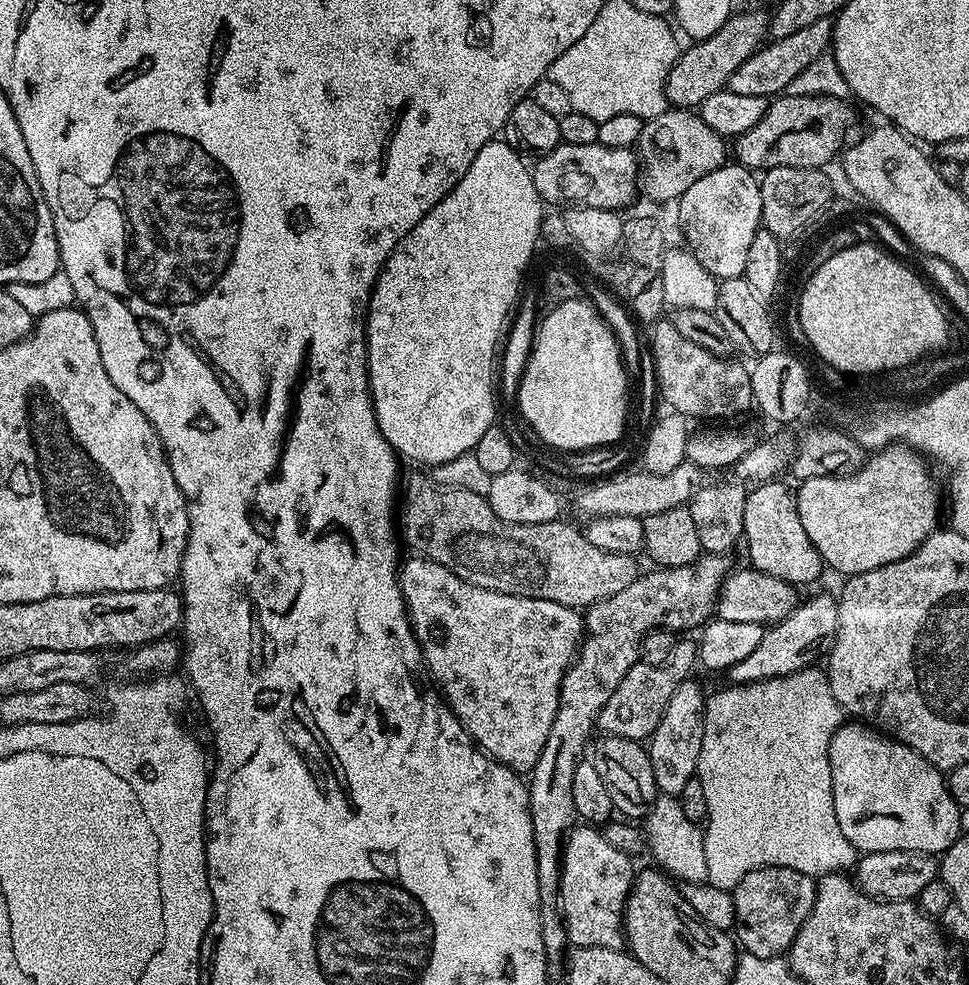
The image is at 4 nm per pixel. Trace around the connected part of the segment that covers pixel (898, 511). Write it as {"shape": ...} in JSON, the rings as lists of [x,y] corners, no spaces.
{"shape":[[[897,442],[873,451],[856,472],[803,481],[800,488],[795,489],[798,518],[802,518],[802,527],[806,529],[810,542],[814,542],[825,565],[831,571],[833,568],[836,572],[844,572],[845,577],[857,576],[866,570],[906,558],[931,532],[937,531],[942,492],[936,489],[931,470],[929,461],[921,453]]]}

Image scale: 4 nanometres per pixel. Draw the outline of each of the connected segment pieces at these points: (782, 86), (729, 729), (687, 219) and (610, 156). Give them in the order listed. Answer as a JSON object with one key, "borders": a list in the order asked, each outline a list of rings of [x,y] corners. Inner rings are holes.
{"borders":[[[[831,19],[819,20],[814,22],[814,26],[806,26],[798,30],[798,34],[790,34],[790,38],[765,43],[750,58],[746,58],[746,62],[742,62],[742,66],[738,66],[734,74],[730,74],[727,91],[734,94],[747,94],[754,98],[759,96],[775,98],[787,93],[794,78],[802,74],[819,56],[829,51],[832,43],[832,25]]],[[[819,667],[793,672],[781,680],[763,680],[760,683],[727,685],[724,690],[711,694],[705,699],[702,749],[696,759],[696,778],[702,782],[707,802],[708,818],[704,823],[704,842],[707,866],[707,883],[718,889],[732,891],[738,882],[750,872],[770,865],[786,866],[813,878],[844,874],[855,869],[858,859],[856,848],[838,830],[838,818],[832,805],[832,763],[828,757],[832,736],[845,723],[846,713],[834,694],[828,688],[828,677]]],[[[727,164],[698,179],[678,201],[680,222],[690,252],[716,279],[741,276],[747,251],[754,234],[760,230],[763,216],[759,179],[744,165]]],[[[560,143],[554,151],[539,157],[531,165],[534,186],[538,190],[541,200],[545,205],[560,204],[559,206],[579,206],[581,208],[610,208],[621,210],[632,199],[642,184],[642,173],[637,153],[631,148],[611,148],[601,144],[590,146],[570,146]]]]}

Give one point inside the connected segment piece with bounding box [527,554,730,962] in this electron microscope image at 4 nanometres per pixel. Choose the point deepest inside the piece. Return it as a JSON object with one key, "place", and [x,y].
{"place":[685,597]}

